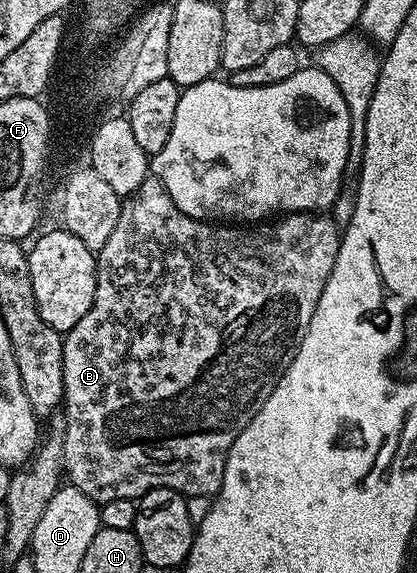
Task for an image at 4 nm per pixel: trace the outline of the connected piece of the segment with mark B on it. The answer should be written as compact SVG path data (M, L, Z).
M149 176L144 183L123 199L118 224L114 224L114 232L110 232L110 240L102 244L96 254L96 291L90 312L74 324L64 335L64 351L62 352L62 376L64 377L64 399L62 413L66 420L64 429L64 464L63 473L71 485L76 486L90 500L103 504L110 500L130 498L139 499L147 490L165 486L177 490L179 494L208 494L214 496L220 490L220 481L224 475L224 465L228 459L228 449L238 440L238 436L258 416L262 404L274 392L278 380L284 375L294 360L296 350L306 336L306 328L310 328L310 316L314 316L314 308L318 308L318 300L322 296L322 288L326 288L326 280L330 280L330 272L334 272L334 260L338 260L338 248L342 230L335 225L331 217L320 212L302 214L286 214L261 225L251 240L263 252L262 276L256 272L248 274L254 264L228 264L224 268L224 224L213 224L208 220L186 216L170 200L170 192L166 192L160 179Z

